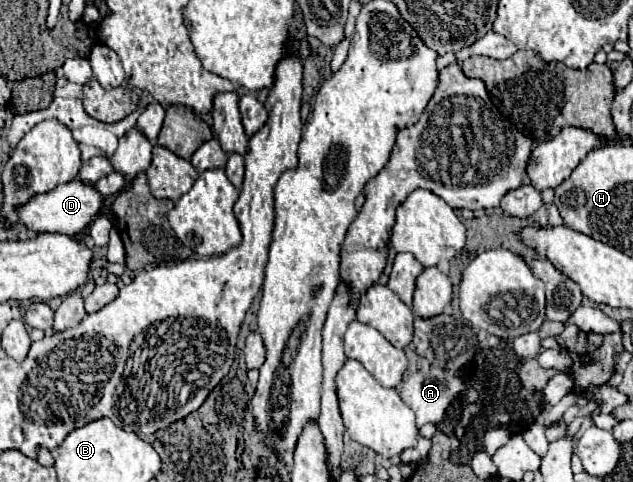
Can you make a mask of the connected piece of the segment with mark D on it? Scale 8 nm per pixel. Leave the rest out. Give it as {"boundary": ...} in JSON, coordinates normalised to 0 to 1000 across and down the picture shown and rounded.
{"boundary":[[[115,371],[109,380],[90,384],[77,400],[55,405],[46,421],[30,429],[27,438],[30,438],[33,463],[39,463],[43,475],[52,475],[58,483],[118,488],[150,454],[150,446],[156,442],[160,421],[163,421],[163,409],[156,405],[156,396],[150,396],[150,384],[131,380],[128,371]]]}

